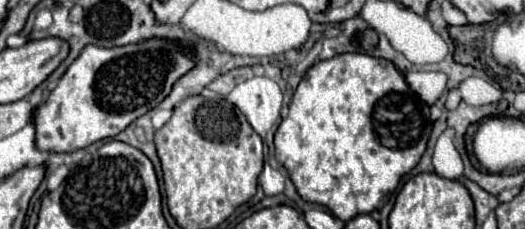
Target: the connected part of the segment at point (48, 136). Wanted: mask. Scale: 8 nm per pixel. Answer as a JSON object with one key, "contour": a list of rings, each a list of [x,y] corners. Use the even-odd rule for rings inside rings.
{"contour":[[[159,39],[113,49],[87,45],[67,67],[45,103],[33,111],[37,149],[71,153],[119,135],[169,95],[173,83],[195,65],[191,55],[189,49],[183,51],[177,43],[159,43]]]}

